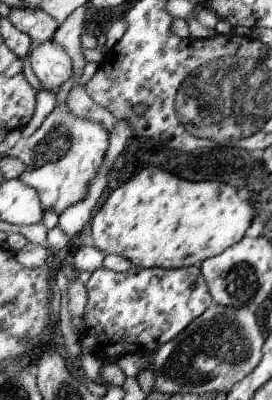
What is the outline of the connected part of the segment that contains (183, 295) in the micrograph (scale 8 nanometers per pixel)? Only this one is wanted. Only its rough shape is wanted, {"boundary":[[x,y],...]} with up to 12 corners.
{"boundary":[[195,266],[99,268],[81,350],[149,356],[213,298]]}

